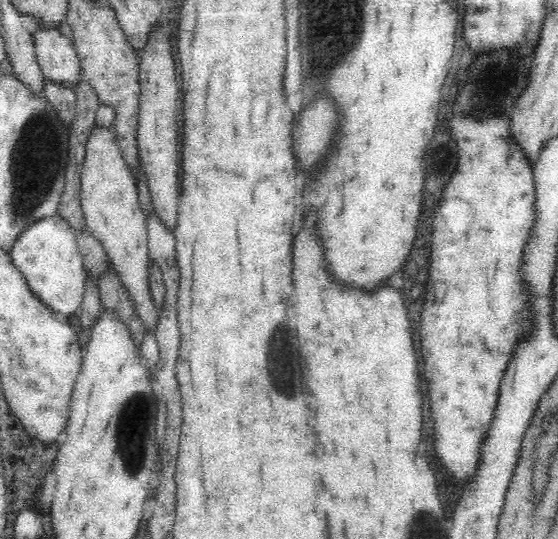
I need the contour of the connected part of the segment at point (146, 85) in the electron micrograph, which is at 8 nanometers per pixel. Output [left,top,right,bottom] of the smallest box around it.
[136,21,181,232]

